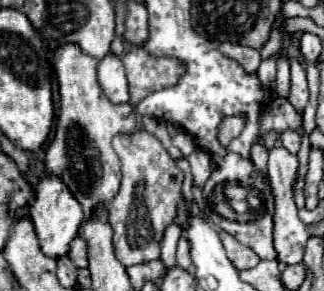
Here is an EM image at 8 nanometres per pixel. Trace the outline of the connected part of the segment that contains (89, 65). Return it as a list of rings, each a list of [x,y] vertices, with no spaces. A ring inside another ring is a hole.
[[[63,45],[55,51],[55,71],[59,79],[61,111],[55,137],[45,155],[45,169],[53,177],[63,179],[73,197],[81,203],[85,221],[89,221],[97,207],[107,207],[111,203],[111,189],[113,199],[119,191],[121,169],[111,141],[115,135],[135,133],[135,109],[129,103],[113,105],[107,97],[103,97],[97,83],[97,61],[83,55],[79,45]]]

